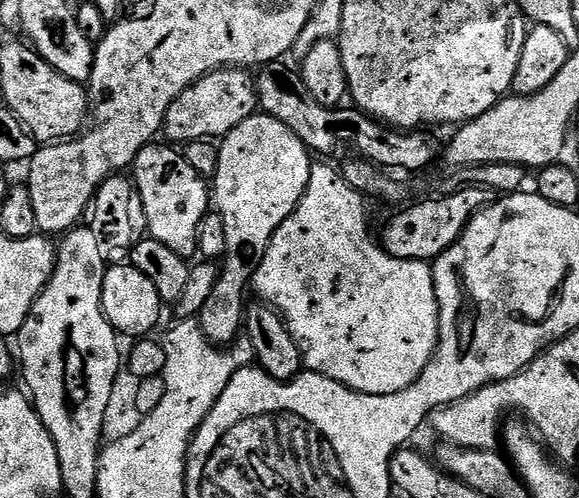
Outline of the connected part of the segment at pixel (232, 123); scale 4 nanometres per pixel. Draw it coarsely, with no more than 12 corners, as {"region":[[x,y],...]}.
{"region":[[250,71],[211,72],[169,106],[175,146],[229,135],[256,115]]}

